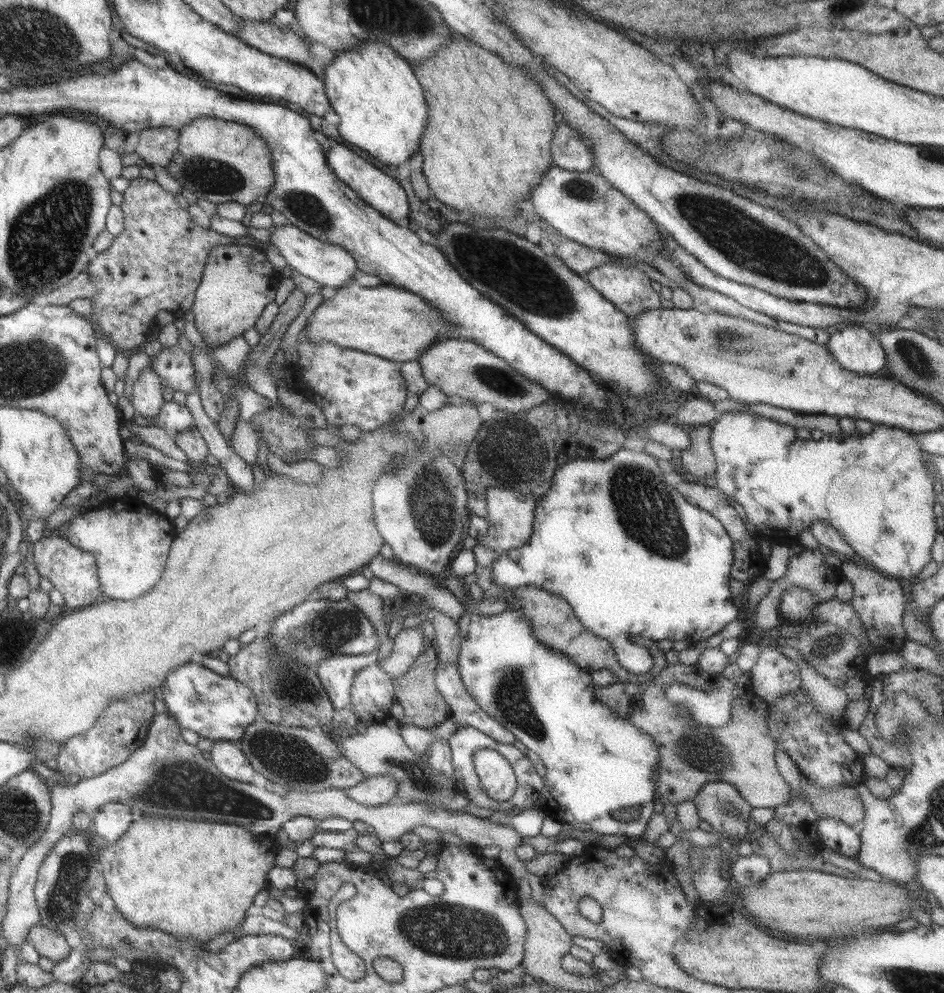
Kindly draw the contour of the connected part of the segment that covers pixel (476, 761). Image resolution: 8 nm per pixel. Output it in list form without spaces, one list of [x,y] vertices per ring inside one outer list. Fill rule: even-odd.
[[[490,748],[473,752],[472,762],[483,792],[499,802],[509,800],[515,789],[515,776],[509,762]]]

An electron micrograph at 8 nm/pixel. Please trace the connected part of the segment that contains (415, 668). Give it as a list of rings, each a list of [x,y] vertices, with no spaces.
[[[427,642],[421,654],[415,658],[412,665],[399,677],[392,678],[392,687],[396,702],[403,708],[403,716],[400,724],[411,724],[419,728],[431,728],[449,718],[449,710],[443,702],[443,696],[435,688],[433,676],[438,660],[437,652],[431,642]]]

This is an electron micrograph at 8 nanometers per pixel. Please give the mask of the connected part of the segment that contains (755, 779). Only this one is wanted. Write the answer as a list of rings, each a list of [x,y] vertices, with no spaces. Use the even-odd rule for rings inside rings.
[[[670,664],[662,669],[657,676],[642,683],[619,683],[615,682],[606,686],[595,686],[595,698],[603,702],[609,710],[613,710],[619,718],[627,720],[629,724],[637,726],[641,732],[651,736],[657,754],[659,754],[659,769],[657,769],[657,781],[655,781],[654,798],[656,802],[677,803],[685,800],[692,800],[692,796],[709,781],[726,781],[732,784],[739,794],[755,808],[774,808],[779,804],[787,804],[793,793],[789,783],[779,775],[775,766],[775,741],[769,735],[767,729],[767,706],[768,704],[753,692],[737,696],[731,704],[731,720],[725,726],[711,728],[695,724],[685,706],[671,705],[665,698],[665,688],[673,683],[683,683],[701,690],[715,689],[717,685],[715,676],[700,670],[696,665]]]

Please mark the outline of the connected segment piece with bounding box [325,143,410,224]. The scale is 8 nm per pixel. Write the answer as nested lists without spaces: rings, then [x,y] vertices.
[[[336,143],[325,153],[325,160],[333,174],[343,181],[349,188],[369,206],[372,206],[377,212],[385,218],[396,222],[408,224],[409,222],[409,204],[404,188],[400,186],[400,181],[391,175],[376,168],[369,161],[361,158],[352,149],[344,144]]]

